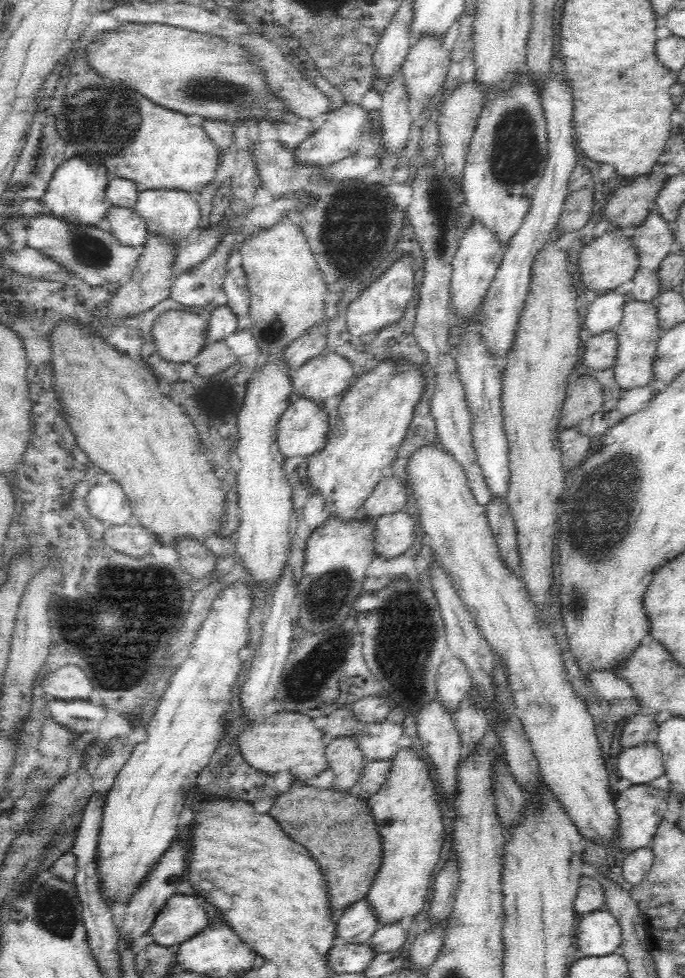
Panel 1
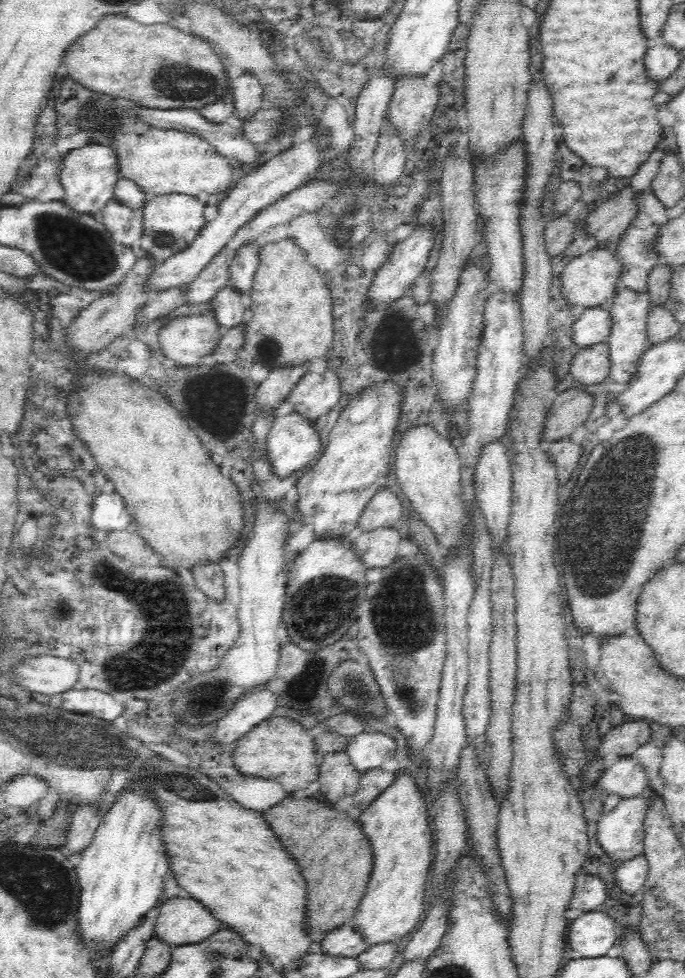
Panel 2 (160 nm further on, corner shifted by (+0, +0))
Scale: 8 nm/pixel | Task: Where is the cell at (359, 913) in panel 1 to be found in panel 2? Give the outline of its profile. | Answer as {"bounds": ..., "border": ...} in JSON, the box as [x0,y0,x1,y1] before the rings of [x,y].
{"bounds":[320,922,367,958],"border":[[[350,922],[331,930],[320,941],[322,953],[332,957],[357,958],[367,949],[360,933],[352,929]]]}

